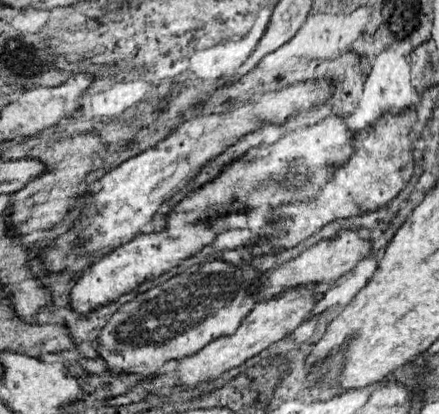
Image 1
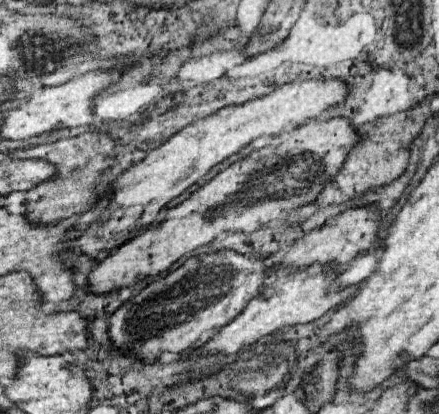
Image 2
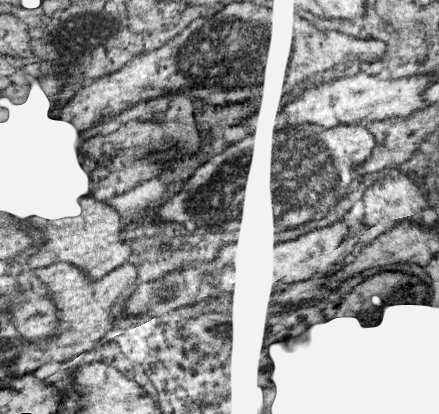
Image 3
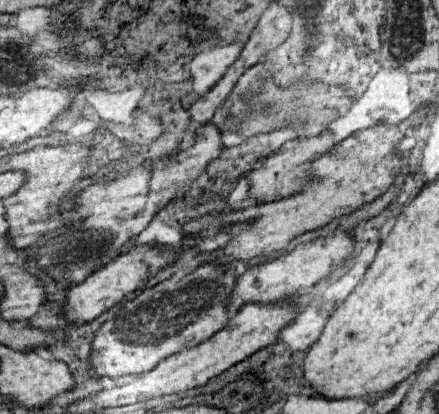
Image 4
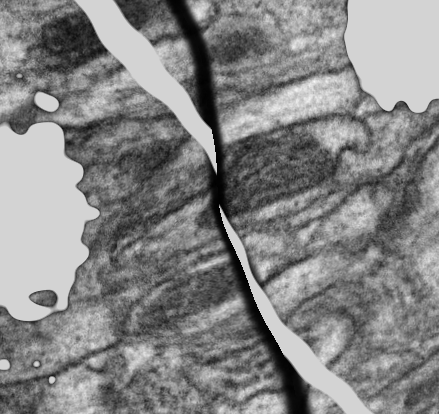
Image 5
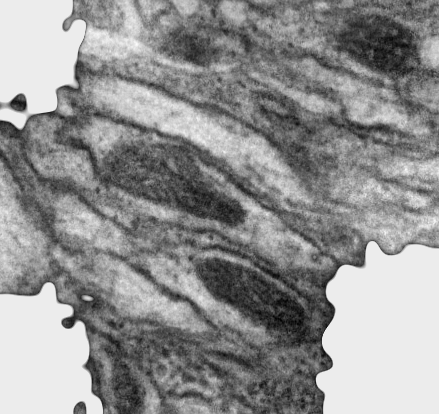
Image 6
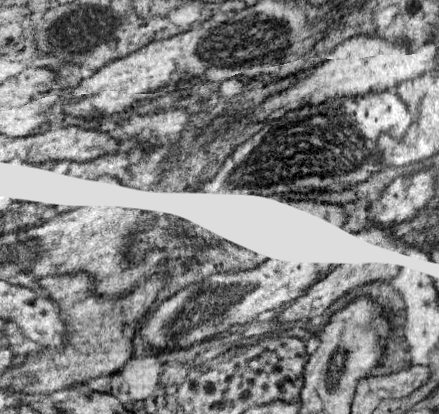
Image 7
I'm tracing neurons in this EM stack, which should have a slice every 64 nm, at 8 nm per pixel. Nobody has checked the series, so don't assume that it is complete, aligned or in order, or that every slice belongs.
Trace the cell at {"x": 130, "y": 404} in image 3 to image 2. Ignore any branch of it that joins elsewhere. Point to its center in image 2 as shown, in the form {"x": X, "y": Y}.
{"x": 58, "y": 393}

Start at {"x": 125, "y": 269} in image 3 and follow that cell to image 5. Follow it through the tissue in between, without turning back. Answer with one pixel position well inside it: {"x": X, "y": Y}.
{"x": 68, "y": 329}

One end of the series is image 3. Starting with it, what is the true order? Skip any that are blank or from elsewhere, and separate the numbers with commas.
3, 7, 5, 6, 2, 1, 4

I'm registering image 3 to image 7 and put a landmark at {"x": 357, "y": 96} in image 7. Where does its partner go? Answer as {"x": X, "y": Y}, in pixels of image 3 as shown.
{"x": 324, "y": 128}

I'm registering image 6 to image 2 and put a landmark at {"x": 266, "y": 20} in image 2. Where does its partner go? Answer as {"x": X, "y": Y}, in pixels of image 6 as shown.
{"x": 172, "y": 20}

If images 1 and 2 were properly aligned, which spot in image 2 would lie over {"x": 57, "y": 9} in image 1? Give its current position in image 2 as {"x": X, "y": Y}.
{"x": 63, "y": 9}

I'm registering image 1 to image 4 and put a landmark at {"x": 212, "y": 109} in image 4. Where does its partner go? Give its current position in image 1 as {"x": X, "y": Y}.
{"x": 212, "y": 103}

